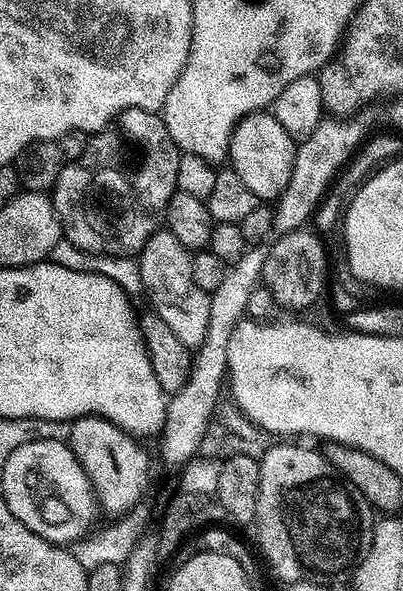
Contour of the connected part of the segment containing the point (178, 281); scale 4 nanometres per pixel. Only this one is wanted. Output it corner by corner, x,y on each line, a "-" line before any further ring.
157,229
138,254
137,262
152,312
165,321
182,344
192,349
198,347
208,328
210,294
196,285
192,252
181,245
171,231

